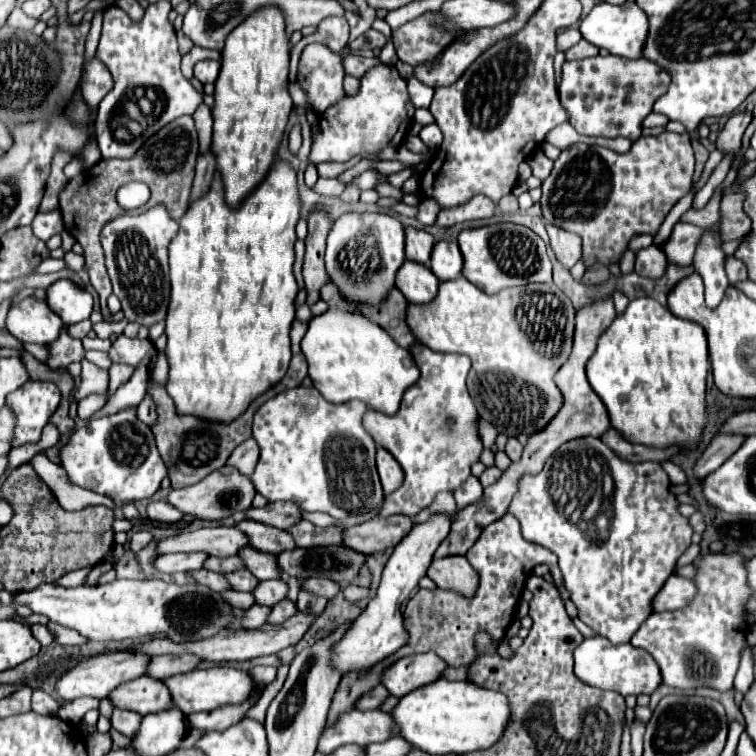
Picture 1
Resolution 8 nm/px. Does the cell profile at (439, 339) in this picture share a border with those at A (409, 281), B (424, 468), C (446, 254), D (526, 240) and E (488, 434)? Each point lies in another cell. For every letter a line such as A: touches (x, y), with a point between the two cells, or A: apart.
A: touches (427, 302)
B: touches (444, 352)
C: touches (451, 279)
D: touches (483, 290)
E: touches (491, 424)

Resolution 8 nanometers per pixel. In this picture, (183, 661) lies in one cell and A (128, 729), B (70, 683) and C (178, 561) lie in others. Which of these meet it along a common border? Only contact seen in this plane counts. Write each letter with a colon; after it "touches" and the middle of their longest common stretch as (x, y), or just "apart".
A: apart
B: touches (146, 666)
C: apart

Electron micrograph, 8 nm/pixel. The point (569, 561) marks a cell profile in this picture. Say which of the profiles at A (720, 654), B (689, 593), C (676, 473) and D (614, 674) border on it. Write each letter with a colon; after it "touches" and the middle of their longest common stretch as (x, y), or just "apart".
A: touches (639, 626)
B: touches (659, 590)
C: touches (665, 473)
D: touches (610, 640)

